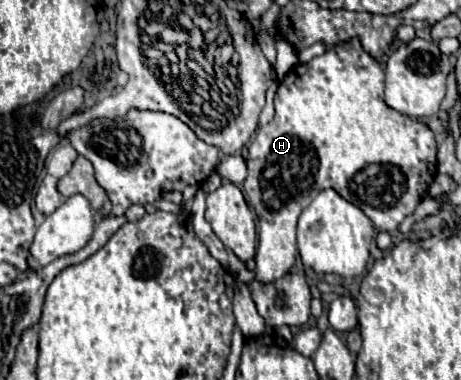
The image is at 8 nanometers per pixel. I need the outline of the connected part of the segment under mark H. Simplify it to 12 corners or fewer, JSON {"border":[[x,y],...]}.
{"border":[[348,42],[298,64],[248,144],[254,280],[334,188],[396,232],[436,138]]}

